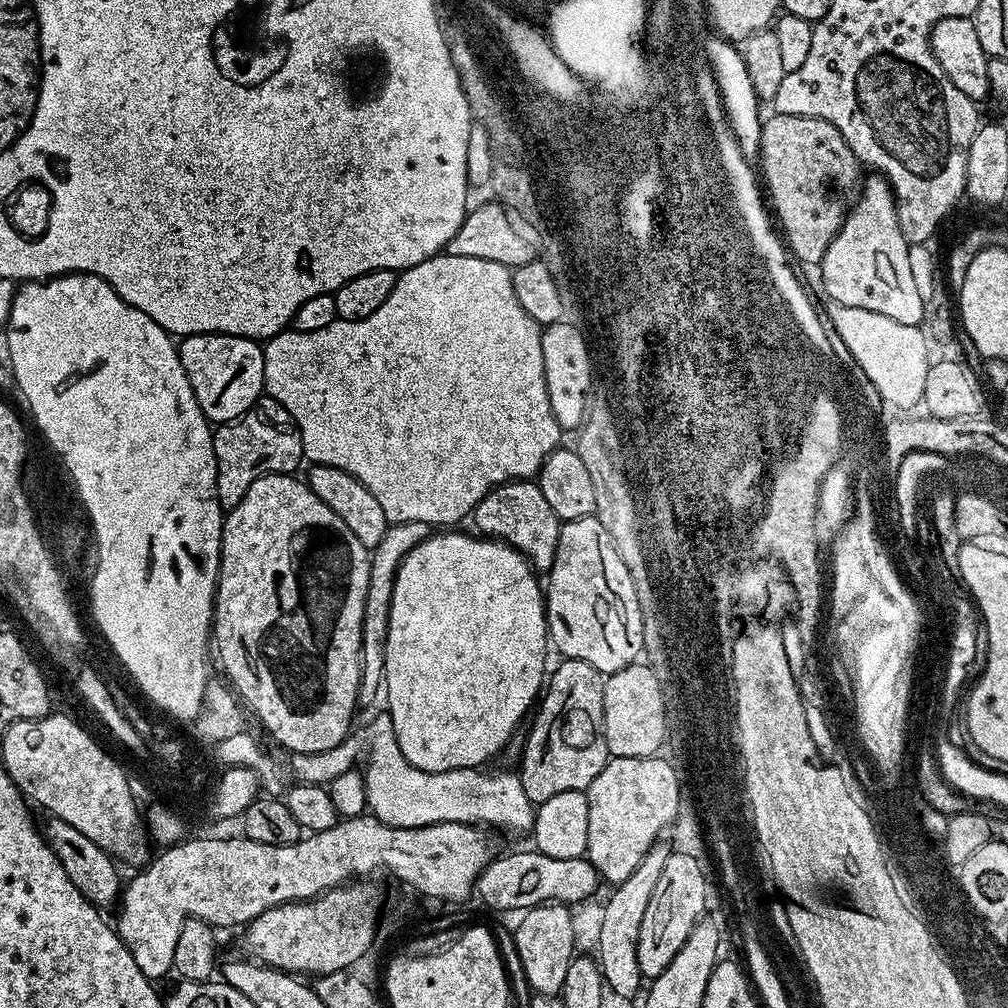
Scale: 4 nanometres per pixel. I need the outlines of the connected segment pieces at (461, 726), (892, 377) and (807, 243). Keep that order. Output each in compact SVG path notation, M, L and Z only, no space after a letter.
M448 532L445 536L437 536L437 534L431 535L423 543L417 545L410 555L404 558L396 571L396 579L394 592L392 594L392 605L389 612L388 622L388 637L384 643L384 684L386 685L386 696L388 692L388 712L387 715L392 721L392 729L396 735L396 741L398 746L402 750L402 754L406 758L406 762L410 762L410 766L414 766L418 770L423 772L445 772L446 770L458 770L459 768L480 768L484 766L488 759L507 742L512 736L512 731L515 730L519 724L520 719L528 712L528 707L537 703L538 697L542 692L542 685L546 680L546 668L544 672L544 651L550 648L550 637L548 635L548 618L546 615L546 596L542 591L542 584L538 579L537 573L534 571L528 559L521 554L518 550L514 550L510 545L505 544L495 538L481 538L476 536L463 536L460 532Z
M829 303L827 310L835 330L849 347L850 354L862 366L863 379L869 385L873 384L871 387L885 405L912 408L923 401L930 357L928 358L929 341L919 327L894 322L894 318L886 318L886 314L874 314L870 310L841 304Z
M772 114L765 119L761 126L761 142L758 157L758 168L764 171L763 183L768 183L768 192L772 195L772 204L776 207L775 219L780 219L784 227L783 239L790 249L791 255L801 260L804 264L819 265L820 260L826 254L830 242L836 237L836 231L846 215L846 204L840 201L836 193L836 187L843 180L852 176L856 168L857 153L842 138L842 134L830 122L822 118L810 118L809 116L795 116L794 114Z

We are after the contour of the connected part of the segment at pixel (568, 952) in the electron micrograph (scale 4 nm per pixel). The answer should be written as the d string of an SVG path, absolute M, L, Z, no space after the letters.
M545 902L537 907L529 908L523 913L520 925L515 925L516 949L522 962L524 977L529 989L535 995L545 998L556 998L564 991L566 970L573 959L574 936L576 928L572 925L572 916L562 904Z

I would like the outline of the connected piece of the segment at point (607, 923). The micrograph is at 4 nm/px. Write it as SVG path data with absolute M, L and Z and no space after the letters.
M657 840L650 850L643 856L643 860L630 874L630 878L615 885L611 889L612 897L604 904L604 913L600 916L600 956L598 965L603 973L604 981L611 991L622 994L628 999L635 999L636 994L644 983L644 977L638 968L637 946L638 935L642 926L643 915L649 906L650 895L662 876L662 869L666 866L672 853L663 840Z

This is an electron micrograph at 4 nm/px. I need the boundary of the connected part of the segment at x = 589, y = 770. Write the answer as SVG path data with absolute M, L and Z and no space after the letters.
M567 658L559 662L561 664L553 672L551 669L546 691L538 704L540 710L524 744L524 757L518 769L522 786L536 806L566 790L584 792L594 778L602 774L610 759L602 706L605 673L590 666L590 662Z

